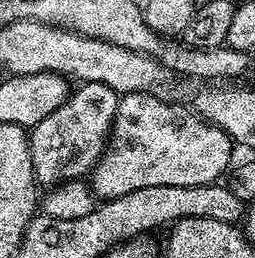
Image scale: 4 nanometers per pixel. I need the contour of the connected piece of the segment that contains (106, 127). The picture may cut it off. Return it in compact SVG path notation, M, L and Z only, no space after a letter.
M85 81L76 88L71 90L68 100L58 111L50 111L42 123L31 126L28 146L32 152L32 170L41 186L55 187L83 178L104 156L110 140L120 97L109 85L93 81Z

